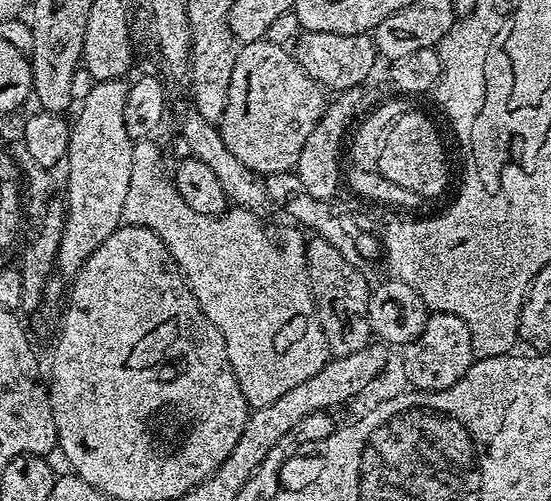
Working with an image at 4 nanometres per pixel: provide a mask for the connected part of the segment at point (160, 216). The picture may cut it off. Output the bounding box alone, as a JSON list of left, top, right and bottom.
[123,139,331,410]

